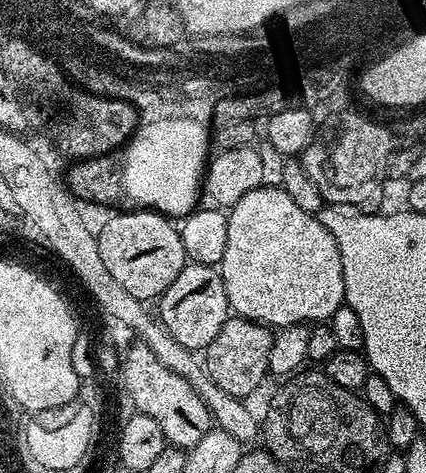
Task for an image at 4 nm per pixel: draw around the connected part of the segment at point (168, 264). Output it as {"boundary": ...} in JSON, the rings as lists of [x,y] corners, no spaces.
{"boundary":[[[120,210],[100,232],[95,233],[99,267],[104,276],[114,278],[126,294],[134,294],[141,302],[159,297],[165,286],[184,269],[186,257],[177,225],[169,217],[151,210]]]}

